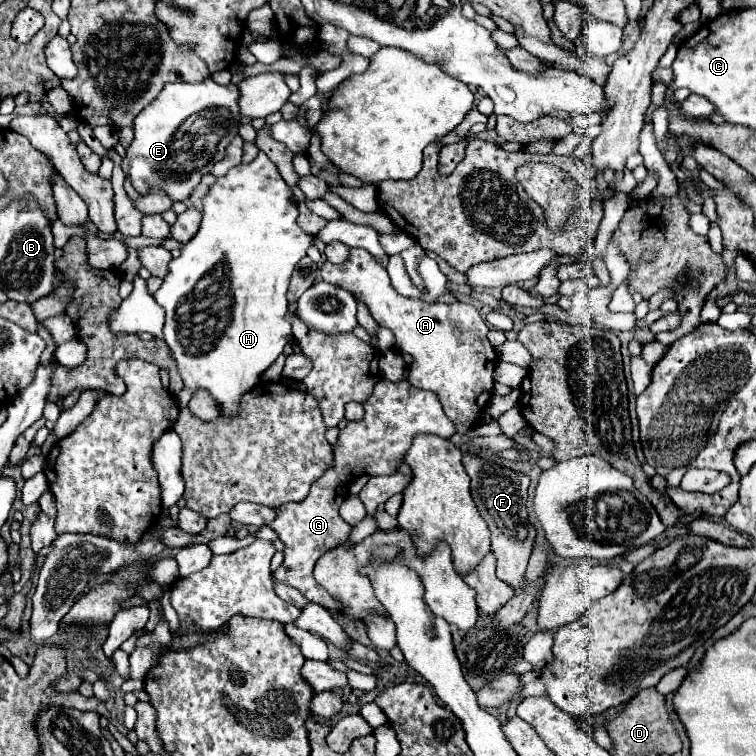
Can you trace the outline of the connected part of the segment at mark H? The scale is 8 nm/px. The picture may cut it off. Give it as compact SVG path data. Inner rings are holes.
M261 150L258 153L258 158L254 162L250 162L250 164L238 164L238 166L230 168L226 176L218 178L216 184L212 186L212 190L208 192L208 198L204 198L204 208L202 208L202 216L204 218L202 218L200 230L196 232L196 236L190 242L186 242L182 246L180 256L174 258L168 264L168 274L164 276L162 286L154 292L156 302L166 310L166 322L164 322L164 328L162 328L164 340L168 344L168 348L172 350L172 358L176 362L178 374L184 380L184 388L176 394L176 400L178 402L190 402L192 396L198 390L206 390L212 396L212 400L218 404L220 418L236 418L240 414L240 410L242 410L240 408L242 396L246 392L250 392L260 382L260 376L284 352L284 346L288 342L292 342L292 324L290 324L290 316L288 316L286 290L288 290L288 280L290 280L290 274L292 274L294 266L298 264L300 258L306 256L306 250L310 248L310 236L304 230L300 230L300 226L296 226L296 214L298 214L298 206L296 206L296 202L292 202L292 192L290 192L288 184L278 174L276 164Z

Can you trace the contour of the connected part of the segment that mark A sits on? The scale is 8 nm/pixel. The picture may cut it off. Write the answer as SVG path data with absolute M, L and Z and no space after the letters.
M350 248L350 256L342 264L332 264L330 260L322 262L320 276L322 280L352 292L358 302L368 306L372 318L382 328L392 330L396 350L414 358L408 382L416 388L434 392L448 418L454 418L458 432L464 434L472 430L474 412L484 408L490 400L490 386L494 386L494 368L498 364L496 350L486 338L490 328L482 320L480 310L462 302L430 304L420 298L400 296L394 290L386 268L364 248Z

